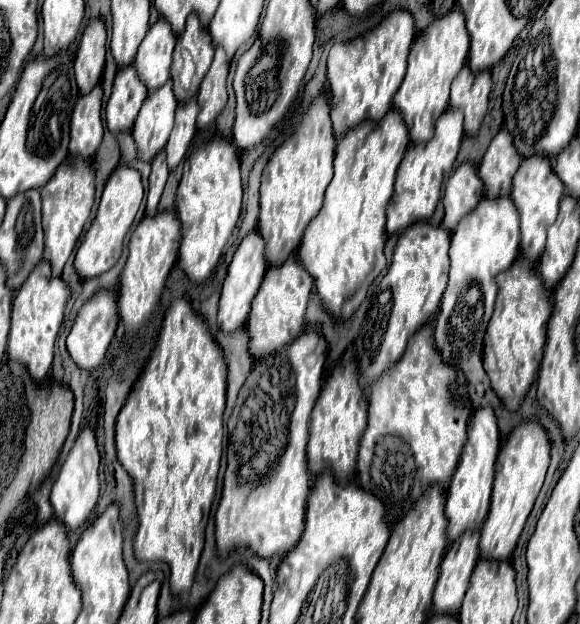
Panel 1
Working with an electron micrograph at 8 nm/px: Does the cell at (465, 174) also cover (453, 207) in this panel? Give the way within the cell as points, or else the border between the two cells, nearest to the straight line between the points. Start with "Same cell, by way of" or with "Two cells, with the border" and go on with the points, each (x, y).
Same cell, by way of (451, 189)

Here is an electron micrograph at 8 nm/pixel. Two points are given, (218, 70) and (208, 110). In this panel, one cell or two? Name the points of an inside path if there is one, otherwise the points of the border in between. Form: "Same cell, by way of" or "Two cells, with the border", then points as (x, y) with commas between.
Same cell, by way of (212, 102)

